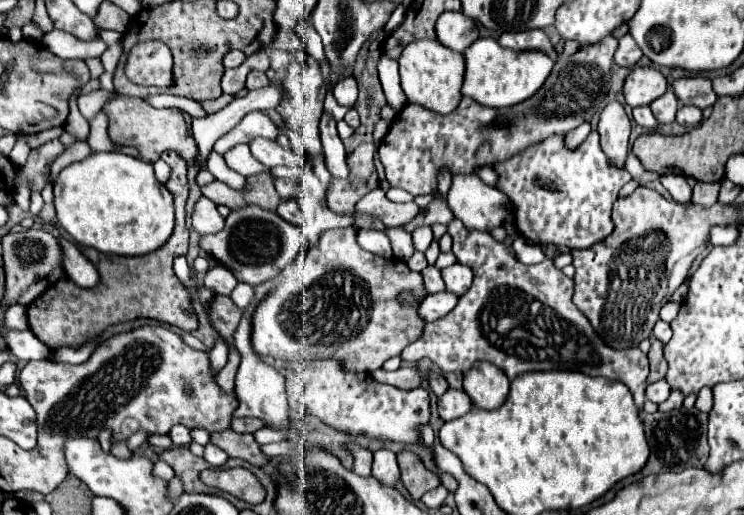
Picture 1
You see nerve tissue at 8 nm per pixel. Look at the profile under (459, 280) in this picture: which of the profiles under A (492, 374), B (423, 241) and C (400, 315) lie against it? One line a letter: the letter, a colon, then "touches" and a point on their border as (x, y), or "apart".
A: apart
B: apart
C: apart

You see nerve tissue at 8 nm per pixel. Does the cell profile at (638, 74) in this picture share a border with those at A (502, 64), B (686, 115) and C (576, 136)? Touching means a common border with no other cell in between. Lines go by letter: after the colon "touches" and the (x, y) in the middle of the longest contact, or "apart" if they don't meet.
A: apart
B: apart
C: apart

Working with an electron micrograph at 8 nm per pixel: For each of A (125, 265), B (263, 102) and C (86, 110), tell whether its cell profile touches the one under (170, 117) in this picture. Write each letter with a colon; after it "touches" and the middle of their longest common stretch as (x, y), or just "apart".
A: touches (176, 152)
B: touches (194, 139)
C: touches (108, 101)

